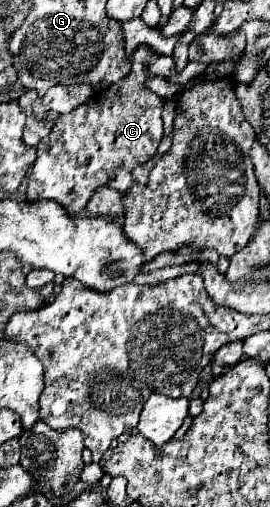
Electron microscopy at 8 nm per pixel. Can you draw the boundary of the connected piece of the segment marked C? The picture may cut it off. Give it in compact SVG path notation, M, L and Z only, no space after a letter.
M139 46L127 78L95 92L89 102L57 118L51 134L37 146L37 160L29 176L29 200L53 200L69 214L77 214L97 186L107 184L117 192L125 192L131 186L131 170L139 162L153 158L163 138L163 98L145 88L145 80L151 76L145 70L149 52L149 46Z

